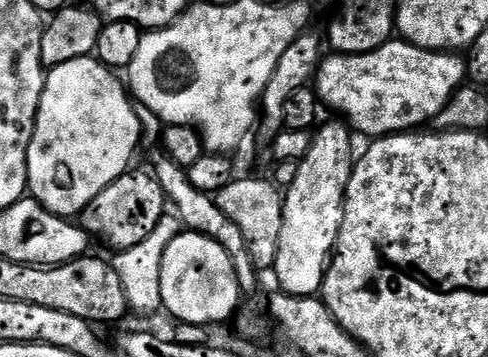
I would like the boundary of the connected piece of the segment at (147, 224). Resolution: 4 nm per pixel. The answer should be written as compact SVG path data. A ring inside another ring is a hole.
M131 169L116 181L112 181L112 185L108 185L108 189L100 193L100 197L92 197L90 204L82 210L80 226L87 235L97 242L99 239L100 242L107 243L111 252L117 253L140 245L156 225L160 224L160 219L167 211L168 202L164 189L153 174L149 170Z

